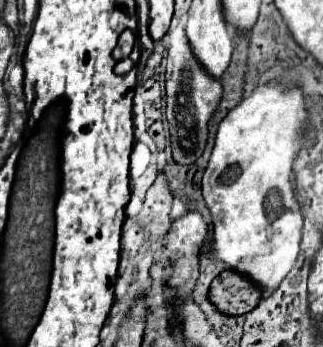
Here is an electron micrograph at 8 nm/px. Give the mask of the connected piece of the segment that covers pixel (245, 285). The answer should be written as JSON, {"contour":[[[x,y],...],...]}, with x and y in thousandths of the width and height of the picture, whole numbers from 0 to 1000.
{"contour":[[[697,778],[678,801],[684,807],[659,807],[647,859],[672,893],[697,905],[759,905],[783,893],[814,859],[814,836],[783,807],[728,778]]]}

